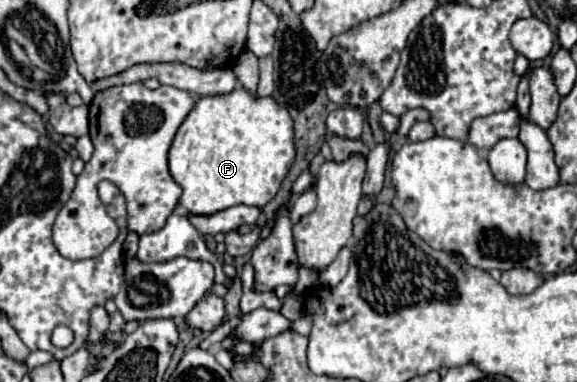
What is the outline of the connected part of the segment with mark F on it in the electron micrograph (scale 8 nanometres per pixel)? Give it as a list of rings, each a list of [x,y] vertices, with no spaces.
[[[241,88],[233,90],[233,94],[227,96],[199,98],[197,106],[189,112],[183,126],[179,126],[169,150],[169,172],[173,180],[183,188],[179,204],[187,208],[189,214],[199,216],[211,216],[235,204],[259,204],[259,208],[263,208],[281,190],[281,184],[293,164],[295,146],[289,112],[273,98],[253,98]]]

